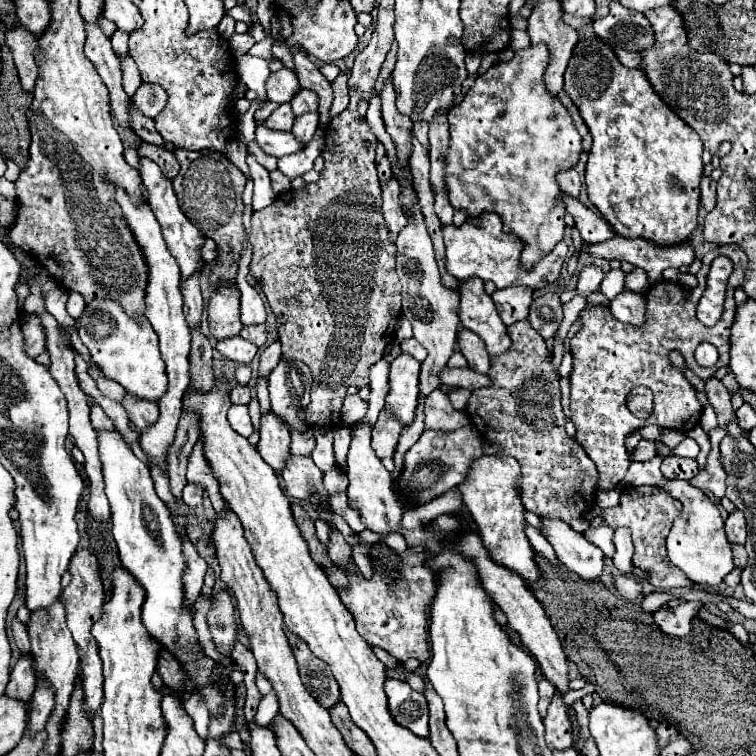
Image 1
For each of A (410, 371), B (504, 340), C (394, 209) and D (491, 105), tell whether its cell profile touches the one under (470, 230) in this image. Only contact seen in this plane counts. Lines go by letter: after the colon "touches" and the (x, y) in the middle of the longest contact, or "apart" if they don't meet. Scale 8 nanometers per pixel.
A: apart
B: touches (474, 276)
C: apart
D: touches (518, 238)

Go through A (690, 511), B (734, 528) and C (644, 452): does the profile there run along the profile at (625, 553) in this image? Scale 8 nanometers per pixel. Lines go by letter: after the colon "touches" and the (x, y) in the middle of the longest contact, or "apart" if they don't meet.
A: apart
B: apart
C: apart

